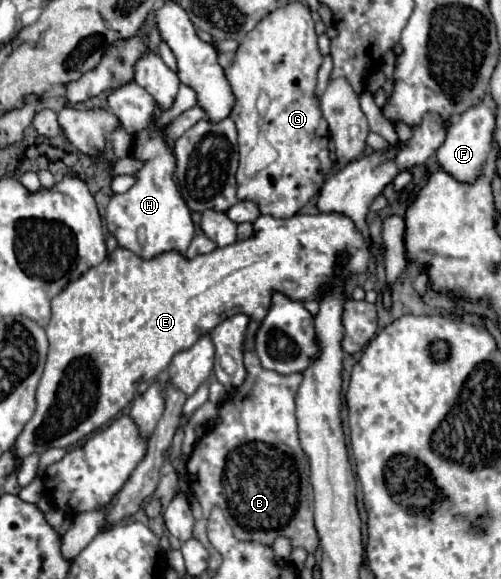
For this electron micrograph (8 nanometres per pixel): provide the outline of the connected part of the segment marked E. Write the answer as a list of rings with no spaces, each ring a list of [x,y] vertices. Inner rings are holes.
[[[262,214],[260,220],[254,222],[254,234],[250,238],[236,240],[232,246],[216,248],[210,254],[198,254],[196,258],[186,258],[178,250],[170,250],[148,260],[118,246],[104,262],[88,268],[52,300],[52,320],[46,326],[50,350],[36,392],[38,406],[16,440],[16,458],[22,460],[32,452],[42,454],[52,446],[68,448],[112,420],[132,402],[142,380],[154,380],[166,370],[176,352],[190,348],[224,318],[248,314],[251,329],[246,333],[247,342],[266,316],[272,290],[292,300],[318,300],[326,288],[324,284],[328,284],[330,276],[336,272],[336,258],[342,252],[348,252],[348,260],[342,266],[344,276],[368,268],[370,244],[356,232],[352,220],[342,214],[294,214],[286,220]]]

